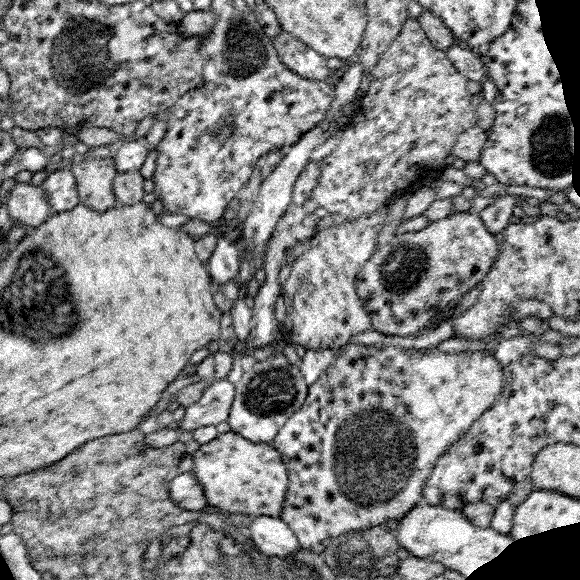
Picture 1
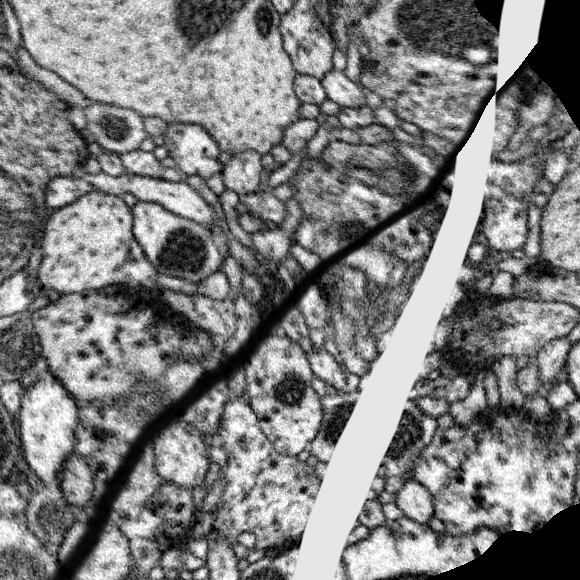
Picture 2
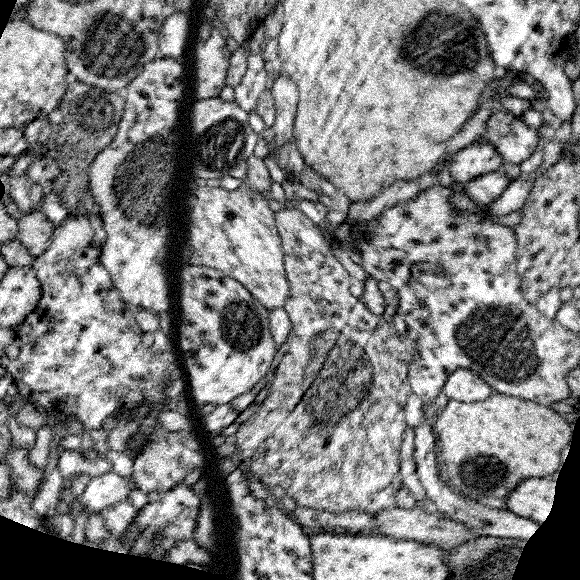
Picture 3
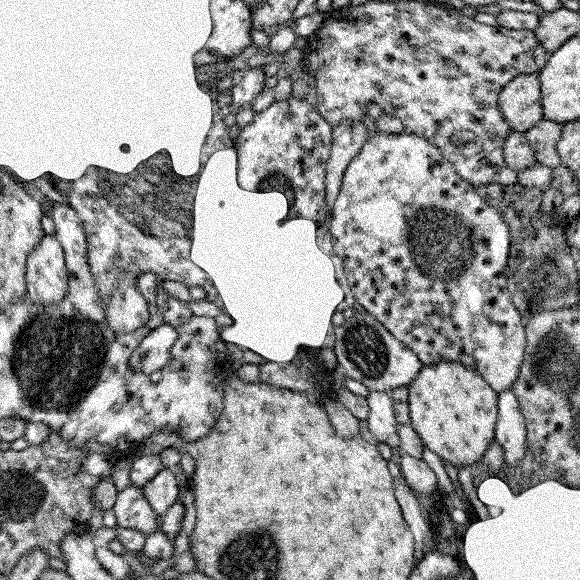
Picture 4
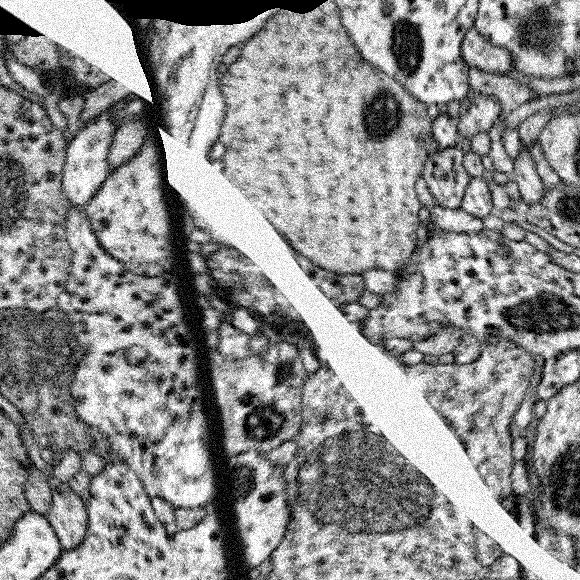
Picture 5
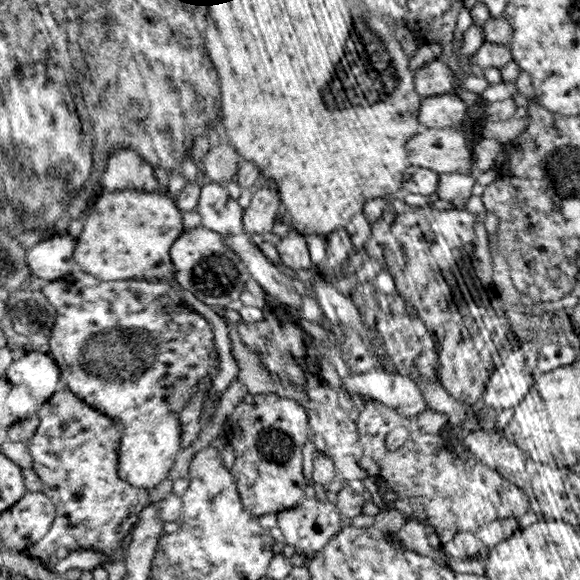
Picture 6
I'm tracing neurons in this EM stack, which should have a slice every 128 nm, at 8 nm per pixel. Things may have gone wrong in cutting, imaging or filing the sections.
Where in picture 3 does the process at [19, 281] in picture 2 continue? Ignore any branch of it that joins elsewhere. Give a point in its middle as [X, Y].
[178, 31]

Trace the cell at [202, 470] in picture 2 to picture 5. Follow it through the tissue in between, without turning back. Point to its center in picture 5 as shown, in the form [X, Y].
[171, 391]

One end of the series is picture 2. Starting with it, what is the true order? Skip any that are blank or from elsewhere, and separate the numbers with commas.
2, 6, 1, 3, 4, 5

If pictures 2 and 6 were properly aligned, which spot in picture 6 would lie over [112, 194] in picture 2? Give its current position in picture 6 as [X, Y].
[171, 209]

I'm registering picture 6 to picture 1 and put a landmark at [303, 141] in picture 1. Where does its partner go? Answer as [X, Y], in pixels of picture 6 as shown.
[433, 382]

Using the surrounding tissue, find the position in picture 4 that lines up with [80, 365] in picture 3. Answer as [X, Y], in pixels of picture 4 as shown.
[420, 50]

